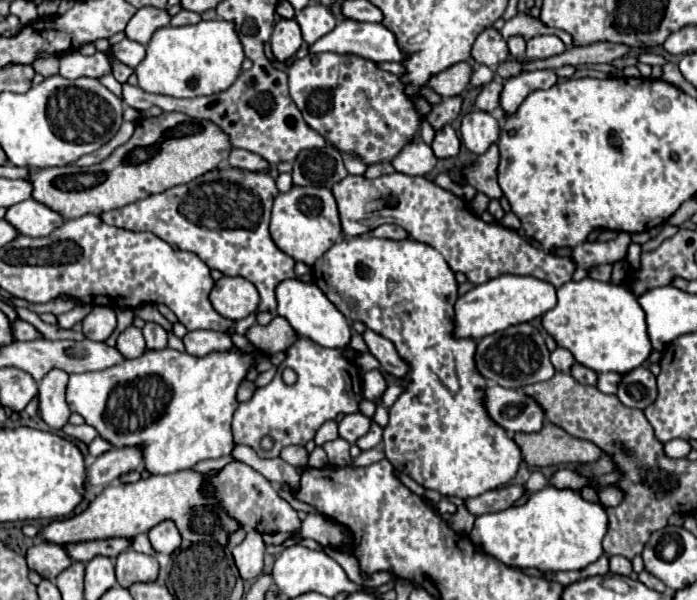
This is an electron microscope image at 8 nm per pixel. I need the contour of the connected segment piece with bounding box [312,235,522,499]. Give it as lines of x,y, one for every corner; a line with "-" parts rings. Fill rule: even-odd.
354,237
354,239
342,239
336,245
332,245
322,257
320,261
316,261
316,265
312,267
312,279
314,283
324,291
324,295
338,307
340,313
344,313
344,317
352,319
352,321
362,321
368,329
376,331
378,335
390,339
400,355
402,361
408,363
410,371
402,377
400,385
404,387
404,393
396,399
396,403
390,407
388,415
390,421
384,429
384,453
386,459
392,463
392,467
408,477
412,477
416,483
420,483
424,489
434,489
438,493
442,493
444,497
460,497
460,499
470,499
470,497
478,497
490,489
496,489
500,485
506,485
508,481
514,479
518,465
522,461
522,453
520,447
516,445
516,441
500,427
496,425
490,417
488,411
484,407
484,391
486,391
486,379
480,375
480,371
476,369
476,339
462,339
462,337
454,337
454,303
458,301
458,281
454,277
454,271
448,267
448,263
444,261
444,257
432,249
430,245
418,243
414,239
404,239
404,241
388,241
388,239
376,239
376,237

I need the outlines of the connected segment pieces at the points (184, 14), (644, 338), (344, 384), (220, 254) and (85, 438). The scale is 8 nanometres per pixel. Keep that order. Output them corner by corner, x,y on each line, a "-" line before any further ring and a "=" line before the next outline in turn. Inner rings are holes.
178,11
174,17
172,17
172,21
170,21
170,25
174,25
174,27
180,27
180,25
190,25
190,23
198,23
200,21
200,15
198,13
194,13
194,11
=
590,277
568,281
558,289
558,303
542,317
542,325
560,347
568,349
578,363
596,373
630,373
652,353
646,315
624,285
610,285
=
296,337
296,341
284,353
286,359
278,367
274,379
266,387
258,387
250,401
240,403
232,419
234,443
252,447
262,459
278,457
288,445
306,445
310,439
314,439
322,423
336,419
340,413
358,413
364,399
358,367
344,357
342,349
326,349
308,337
-
286,367
298,375
294,385
286,385
282,381
282,371
-
264,435
274,439
272,451
260,449
260,439
=
214,169
186,185
146,197
124,209
102,213
100,217
104,223
128,231
150,231
182,251
196,253
210,269
218,269
228,277
248,279
260,293
258,311
276,313
274,287
284,279
296,277
294,259
280,251
268,233
270,209
276,195
276,183
264,171
=
68,423
62,431
64,431
66,435
70,435
71,438
78,439
86,445
89,445
98,435
98,432
86,423
82,425
70,425
70,423

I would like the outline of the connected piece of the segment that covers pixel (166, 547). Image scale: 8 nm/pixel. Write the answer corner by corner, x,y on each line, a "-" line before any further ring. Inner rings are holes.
162,521
160,525
152,527
148,531
148,537
150,537
150,543
156,553
172,555
174,551
180,549
180,533
178,533
176,525
172,525
172,521

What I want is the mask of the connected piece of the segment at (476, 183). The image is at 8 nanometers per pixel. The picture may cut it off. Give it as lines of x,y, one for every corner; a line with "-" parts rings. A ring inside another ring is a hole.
492,145
488,153
480,155
476,165
468,169
468,185
476,187
480,193
486,193
490,199
500,199
504,193
498,185
498,163
500,163
500,153
498,147

